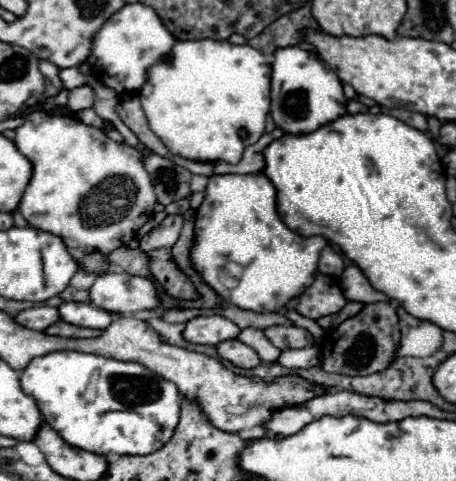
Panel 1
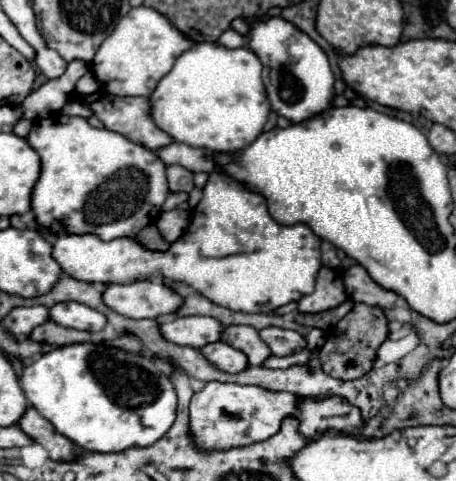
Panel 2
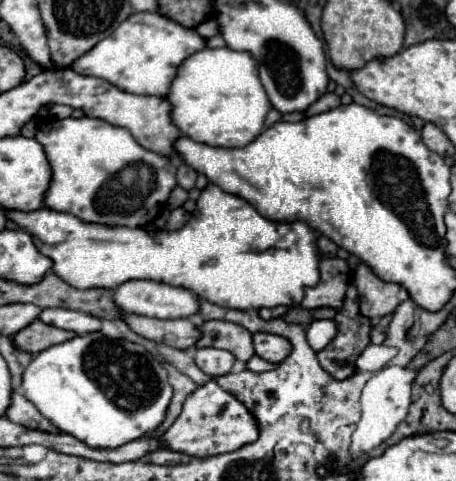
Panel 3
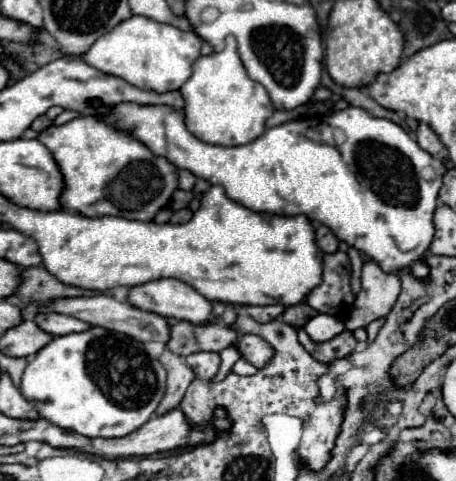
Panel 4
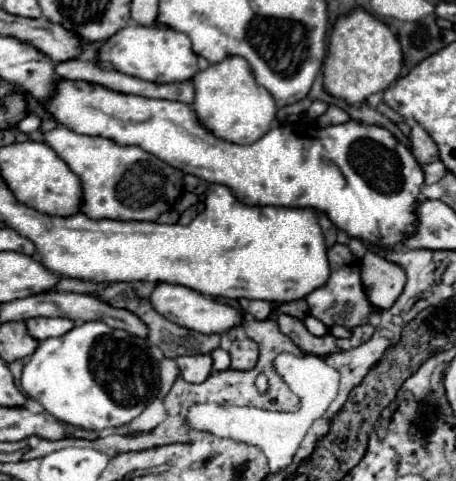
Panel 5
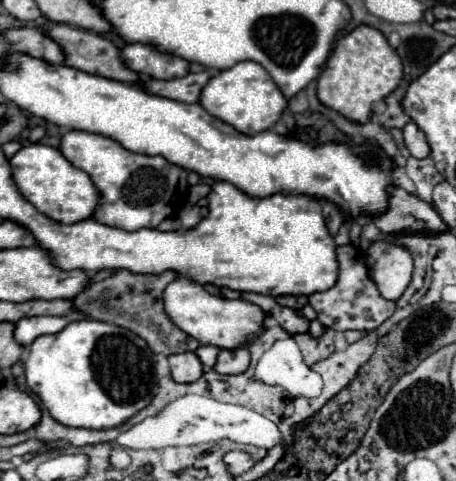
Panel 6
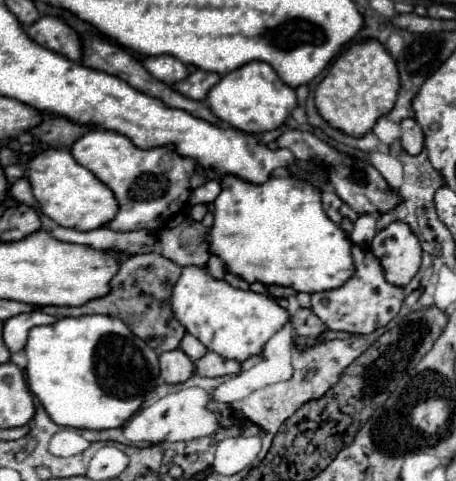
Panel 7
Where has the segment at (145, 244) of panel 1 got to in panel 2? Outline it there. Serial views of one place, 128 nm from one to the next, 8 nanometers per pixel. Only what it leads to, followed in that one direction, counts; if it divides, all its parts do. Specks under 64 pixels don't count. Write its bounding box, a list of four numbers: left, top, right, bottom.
[158,210,190,242]

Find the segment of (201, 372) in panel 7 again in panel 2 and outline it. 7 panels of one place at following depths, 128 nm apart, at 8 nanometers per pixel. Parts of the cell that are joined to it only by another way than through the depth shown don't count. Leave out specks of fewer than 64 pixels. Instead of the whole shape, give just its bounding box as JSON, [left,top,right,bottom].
[260,328,306,356]

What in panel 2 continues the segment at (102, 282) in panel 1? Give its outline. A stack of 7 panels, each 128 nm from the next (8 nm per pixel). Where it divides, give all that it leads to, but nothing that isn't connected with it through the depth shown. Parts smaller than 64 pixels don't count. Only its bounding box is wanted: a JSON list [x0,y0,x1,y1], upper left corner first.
[102,280,184,320]

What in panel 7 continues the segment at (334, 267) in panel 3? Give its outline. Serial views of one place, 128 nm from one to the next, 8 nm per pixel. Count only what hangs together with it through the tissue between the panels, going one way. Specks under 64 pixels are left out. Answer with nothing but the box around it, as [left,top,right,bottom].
[312,246,404,334]

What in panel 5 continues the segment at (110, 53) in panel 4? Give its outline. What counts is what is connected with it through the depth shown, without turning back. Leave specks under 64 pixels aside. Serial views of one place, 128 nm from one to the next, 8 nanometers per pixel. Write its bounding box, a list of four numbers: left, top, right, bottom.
[96,26,198,84]

